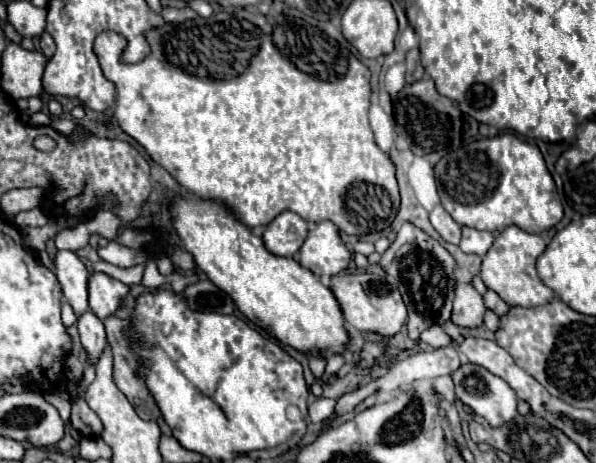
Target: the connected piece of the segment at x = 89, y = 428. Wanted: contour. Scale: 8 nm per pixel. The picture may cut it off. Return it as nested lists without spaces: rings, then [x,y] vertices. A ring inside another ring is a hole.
[[[83,398],[73,402],[71,422],[73,422],[73,426],[75,426],[83,436],[99,436],[101,430],[103,430],[103,424],[101,424],[99,416],[87,406],[87,402],[85,402]]]

